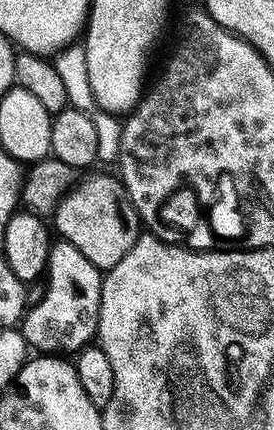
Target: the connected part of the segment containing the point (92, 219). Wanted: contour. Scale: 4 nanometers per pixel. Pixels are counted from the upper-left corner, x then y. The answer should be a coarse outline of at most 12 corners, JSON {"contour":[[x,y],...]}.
{"contour":[[79,177],[52,215],[61,241],[100,271],[136,244],[121,177]]}

